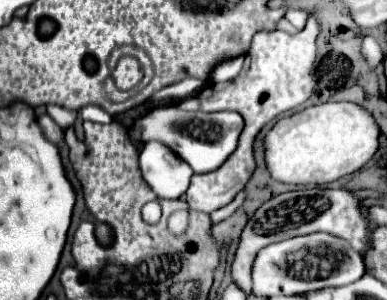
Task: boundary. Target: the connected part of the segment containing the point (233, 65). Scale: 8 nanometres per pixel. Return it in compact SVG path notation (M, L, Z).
M244 57L230 59L228 63L226 63L226 61L222 61L222 65L212 73L210 81L212 81L212 83L214 83L214 81L228 81L230 77L236 77L236 75L238 75L238 71L242 69L242 61L244 61Z

